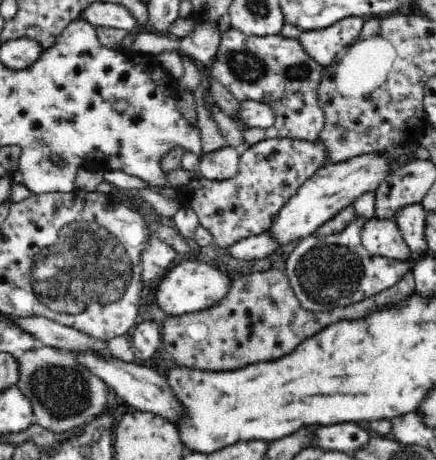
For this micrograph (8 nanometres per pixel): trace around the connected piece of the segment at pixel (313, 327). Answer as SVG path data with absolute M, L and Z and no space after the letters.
M269 269L244 276L233 276L228 295L205 312L167 316L163 322L163 349L179 367L225 372L258 362L274 361L289 354L305 338L317 334L331 322L363 319L373 308L401 302L415 291L414 274L409 271L394 286L354 305L314 312L305 310L296 297L285 270Z

